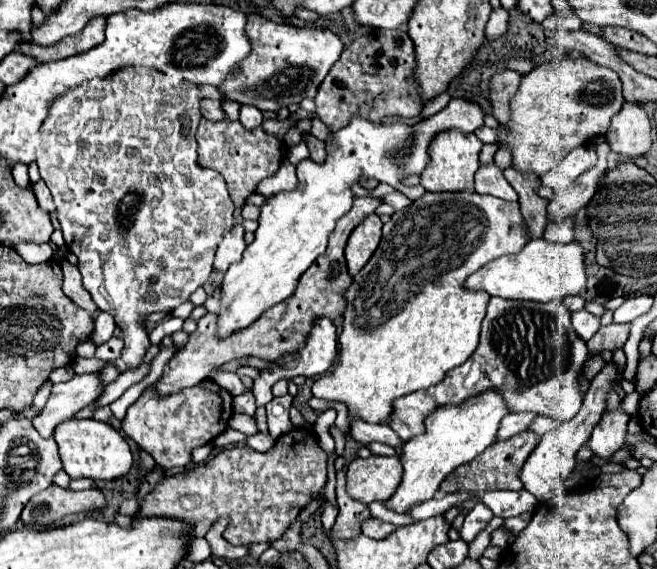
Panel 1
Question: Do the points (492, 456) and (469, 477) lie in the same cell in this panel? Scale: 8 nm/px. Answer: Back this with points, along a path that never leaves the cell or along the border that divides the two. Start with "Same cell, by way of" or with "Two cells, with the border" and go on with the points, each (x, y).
Same cell, by way of (481, 467)

